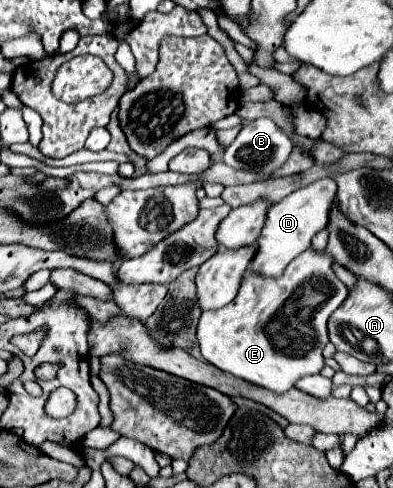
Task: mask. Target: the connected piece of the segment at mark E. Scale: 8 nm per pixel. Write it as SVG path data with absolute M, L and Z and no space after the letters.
M309 247L309 251L303 251L297 259L293 259L293 263L289 263L289 267L285 267L285 273L279 277L265 277L261 273L247 271L243 275L237 297L229 305L217 311L201 313L197 339L205 361L239 379L245 379L275 393L289 391L297 379L319 373L325 367L323 347L329 343L329 315L333 315L333 311L341 307L341 303L349 297L347 285L333 271L333 263L335 259L331 255L319 253Z

